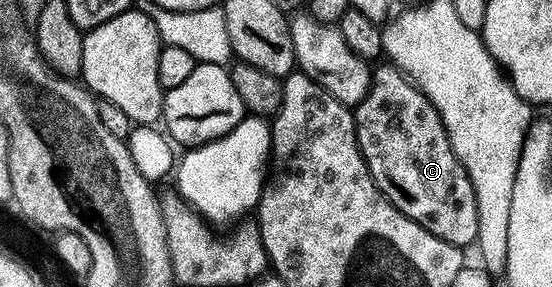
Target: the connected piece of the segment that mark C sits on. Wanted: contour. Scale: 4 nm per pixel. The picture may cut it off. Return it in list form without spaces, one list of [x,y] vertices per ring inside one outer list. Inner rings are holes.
[[[385,61],[377,66],[371,71],[369,92],[361,103],[352,108],[359,149],[375,185],[389,198],[391,205],[395,205],[395,209],[411,217],[411,221],[423,225],[423,229],[435,237],[462,249],[468,248],[468,243],[476,244],[479,213],[476,211],[475,189],[466,169],[452,151],[447,129],[435,105],[431,105],[428,97],[392,63]]]

